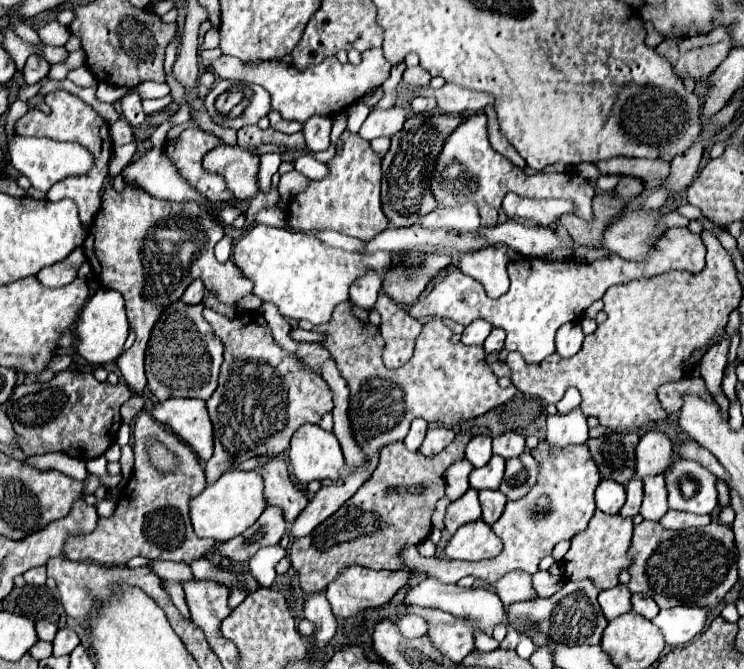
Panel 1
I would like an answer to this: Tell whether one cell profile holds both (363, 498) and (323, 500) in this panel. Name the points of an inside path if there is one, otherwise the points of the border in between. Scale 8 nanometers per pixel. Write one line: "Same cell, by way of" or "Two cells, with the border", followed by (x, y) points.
Two cells, with the border (292, 538), (305, 537), (312, 533), (316, 527), (327, 521), (328, 517), (334, 515), (362, 487), (378, 466), (381, 446), (396, 441), (403, 441)

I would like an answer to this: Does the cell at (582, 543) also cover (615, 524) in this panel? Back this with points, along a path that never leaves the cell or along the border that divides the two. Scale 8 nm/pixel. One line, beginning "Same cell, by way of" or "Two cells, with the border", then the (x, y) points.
Same cell, by way of (599, 532)

